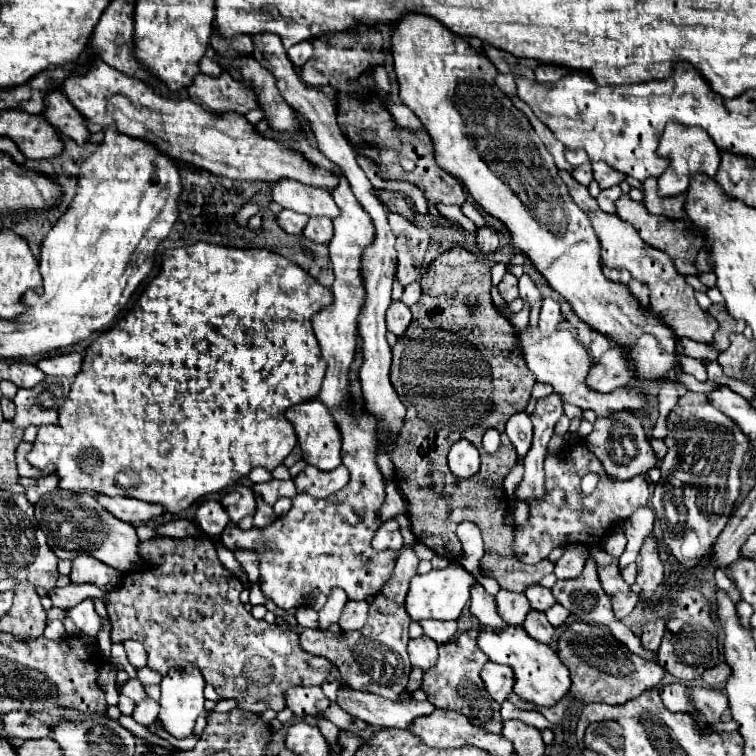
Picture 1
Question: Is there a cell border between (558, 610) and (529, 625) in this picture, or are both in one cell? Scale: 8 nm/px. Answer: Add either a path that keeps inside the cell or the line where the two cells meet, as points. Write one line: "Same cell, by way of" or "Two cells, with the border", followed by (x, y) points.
Two cells, with the border (545, 612), (545, 615), (547, 616), (549, 623), (551, 623), (551, 625), (553, 625), (553, 627), (558, 630)

